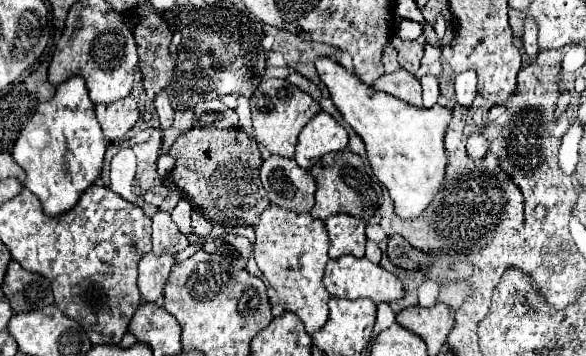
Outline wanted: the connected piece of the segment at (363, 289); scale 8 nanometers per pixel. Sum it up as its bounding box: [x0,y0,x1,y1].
[324,255,404,303]

